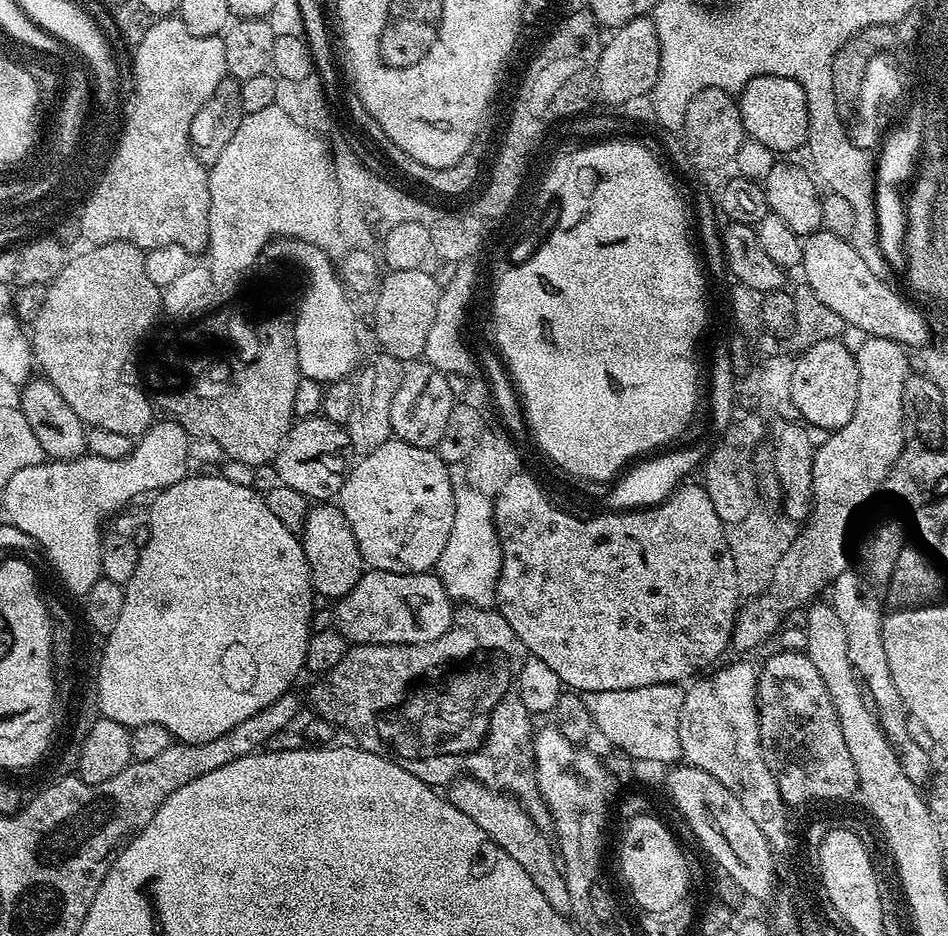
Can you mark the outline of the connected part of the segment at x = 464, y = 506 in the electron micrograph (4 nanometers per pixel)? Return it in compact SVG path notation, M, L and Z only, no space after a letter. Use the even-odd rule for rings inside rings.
M468 482L453 483L454 526L450 526L450 538L438 562L434 574L442 582L446 594L464 606L492 608L496 603L498 578L502 570L502 546L498 542L494 522L494 500L487 492L473 488Z

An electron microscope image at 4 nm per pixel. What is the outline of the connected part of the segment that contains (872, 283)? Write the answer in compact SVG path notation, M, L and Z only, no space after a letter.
M819 231L813 236L804 240L804 263L802 265L803 283L810 286L810 290L814 290L814 294L818 294L818 298L822 298L822 302L826 302L826 306L830 306L830 310L836 311L845 325L854 327L864 336L877 336L878 338L890 338L894 342L909 347L913 343L921 345L930 339L928 333L928 324L924 321L924 316L912 304L907 304L894 289L887 283L887 279L882 278L878 274L874 274L866 267L866 262L862 262L862 258L858 258L858 250L854 250L854 246L843 236L835 236L826 231Z

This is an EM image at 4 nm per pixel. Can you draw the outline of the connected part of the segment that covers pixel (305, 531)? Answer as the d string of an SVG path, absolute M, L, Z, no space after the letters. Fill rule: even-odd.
M313 503L309 507L304 527L300 529L298 535L302 550L306 554L315 592L328 595L330 600L335 602L350 594L354 586L358 586L361 576L366 571L366 565L360 556L354 530L350 530L350 522L346 522L342 510L335 503Z

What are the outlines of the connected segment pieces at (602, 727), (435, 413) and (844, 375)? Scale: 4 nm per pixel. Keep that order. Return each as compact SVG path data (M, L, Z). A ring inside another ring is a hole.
M655 684L634 690L586 692L583 698L595 731L601 732L618 751L625 752L632 760L654 759L672 766L683 757L678 728L684 693L680 684Z
M424 360L409 365L404 371L404 380L390 408L393 435L412 446L433 449L446 430L450 410L455 403L456 397L450 390L448 376L445 373L438 371Z
M843 339L818 342L818 346L810 346L795 357L796 365L793 366L792 377L788 380L788 392L801 417L796 416L813 429L835 430L846 426L846 422L850 422L854 415L854 406L858 406L856 354L844 343Z

